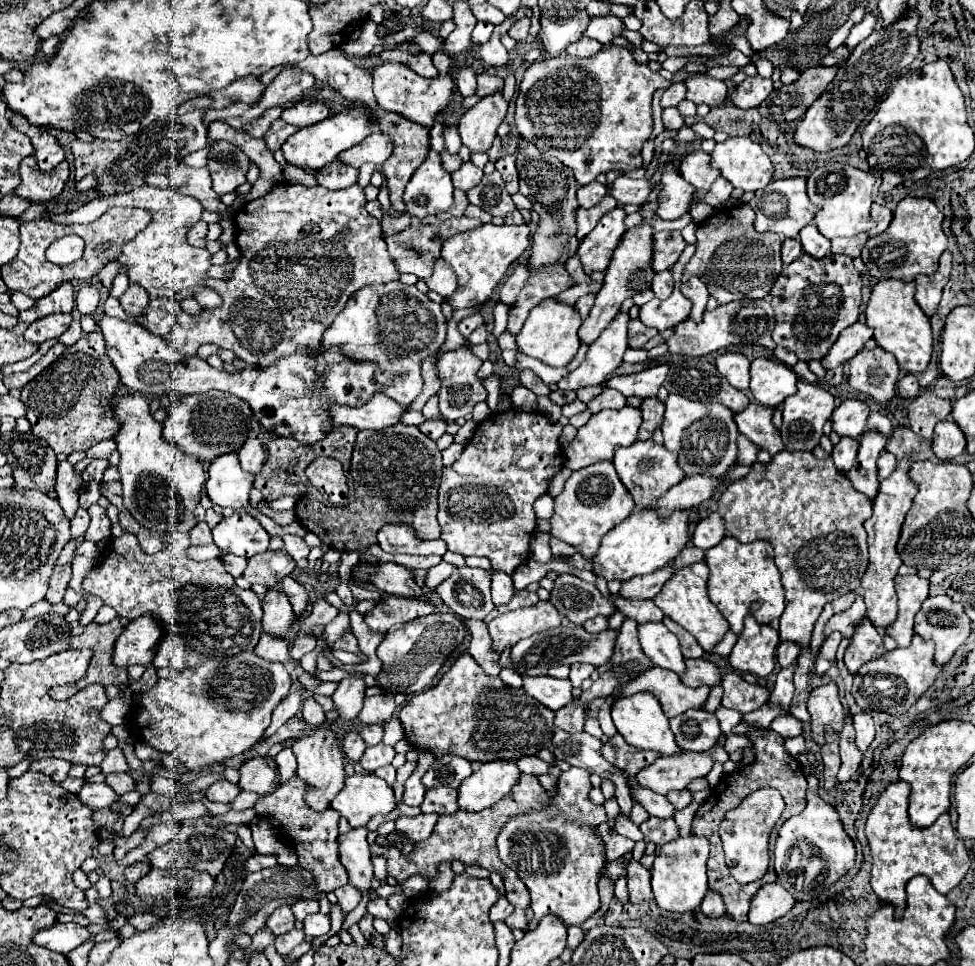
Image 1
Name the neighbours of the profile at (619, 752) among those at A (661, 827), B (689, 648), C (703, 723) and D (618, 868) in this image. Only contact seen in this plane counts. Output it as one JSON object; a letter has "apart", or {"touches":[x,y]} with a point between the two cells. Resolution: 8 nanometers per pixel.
{"A":"apart","B":"apart","C":"apart","D":"apart"}

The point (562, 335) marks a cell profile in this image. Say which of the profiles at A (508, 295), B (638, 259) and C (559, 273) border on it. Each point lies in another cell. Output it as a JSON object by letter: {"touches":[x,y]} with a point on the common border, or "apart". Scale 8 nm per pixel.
{"A":"apart","B":{"touches":[579,331]},"C":{"touches":[530,310]}}

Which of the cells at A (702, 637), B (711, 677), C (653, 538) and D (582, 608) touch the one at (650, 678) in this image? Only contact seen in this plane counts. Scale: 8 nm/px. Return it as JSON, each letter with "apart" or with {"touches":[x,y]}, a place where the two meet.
{"A":"apart","B":{"touches":[690,685]},"C":"apart","D":"apart"}

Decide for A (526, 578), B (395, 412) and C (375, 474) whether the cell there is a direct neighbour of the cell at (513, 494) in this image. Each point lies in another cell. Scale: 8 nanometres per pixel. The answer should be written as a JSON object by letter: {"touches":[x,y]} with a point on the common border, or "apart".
{"A":{"touches":[518,566]},"B":"apart","C":{"touches":[437,503]}}

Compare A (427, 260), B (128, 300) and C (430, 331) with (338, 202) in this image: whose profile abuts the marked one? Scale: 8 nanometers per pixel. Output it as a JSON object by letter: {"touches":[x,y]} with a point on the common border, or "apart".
{"A":{"touches":[390,255]},"B":{"touches":[131,314]},"C":{"touches":[347,302]}}

